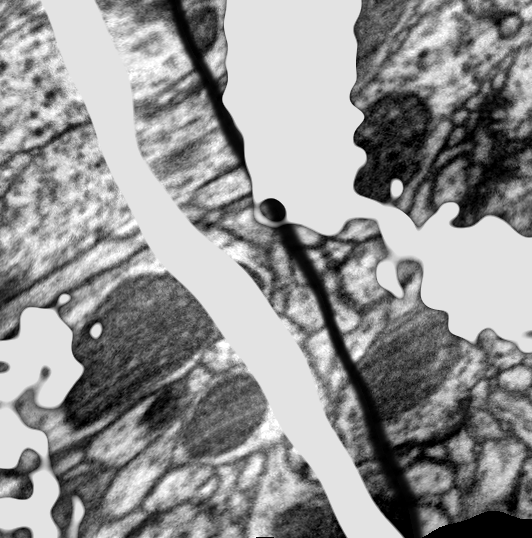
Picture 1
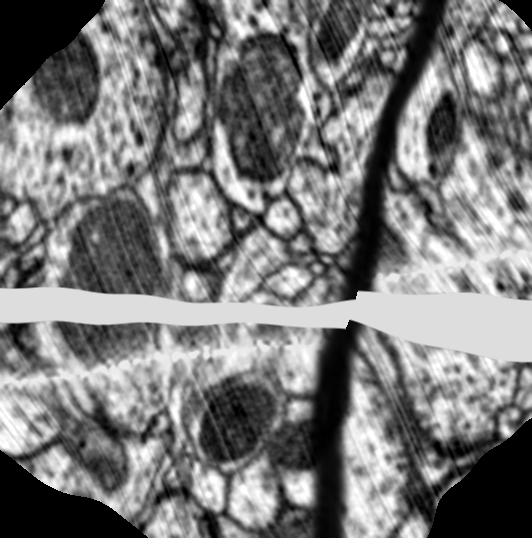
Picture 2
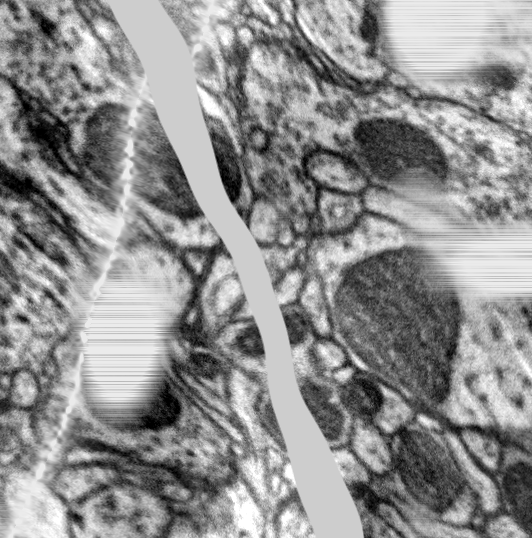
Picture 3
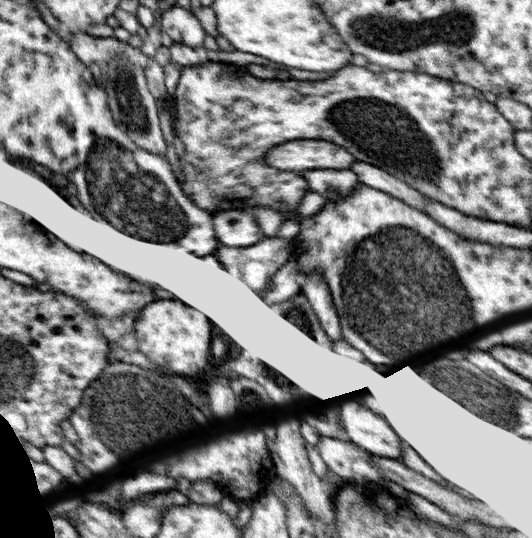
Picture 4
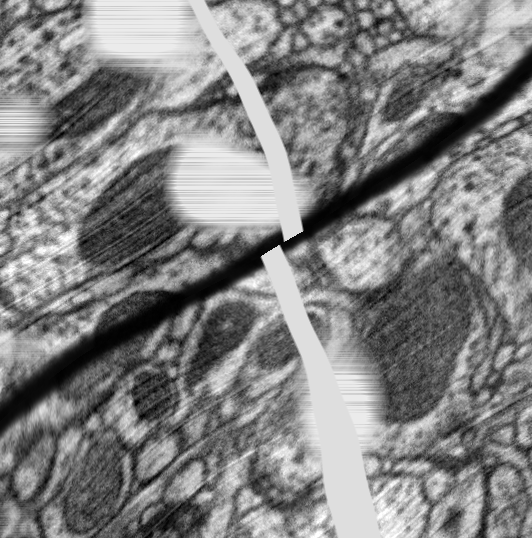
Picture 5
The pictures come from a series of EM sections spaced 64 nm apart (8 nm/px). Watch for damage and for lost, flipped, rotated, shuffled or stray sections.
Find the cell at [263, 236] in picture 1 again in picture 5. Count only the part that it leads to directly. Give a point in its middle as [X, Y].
[222, 234]

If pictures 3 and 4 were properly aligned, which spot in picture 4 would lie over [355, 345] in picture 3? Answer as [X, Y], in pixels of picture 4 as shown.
[363, 338]

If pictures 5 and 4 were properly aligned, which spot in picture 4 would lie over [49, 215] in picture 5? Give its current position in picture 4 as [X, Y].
[462, 120]

